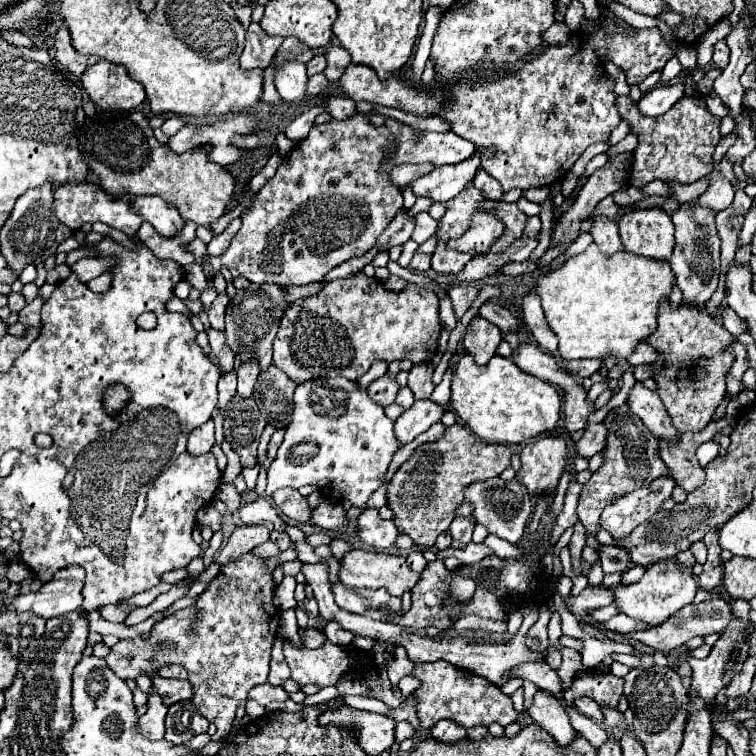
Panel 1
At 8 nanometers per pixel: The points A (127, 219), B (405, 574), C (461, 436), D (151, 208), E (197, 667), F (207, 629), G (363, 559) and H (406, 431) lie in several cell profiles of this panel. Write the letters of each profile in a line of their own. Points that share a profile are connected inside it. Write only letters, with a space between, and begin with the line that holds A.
A
B G
C
D
E F
H

